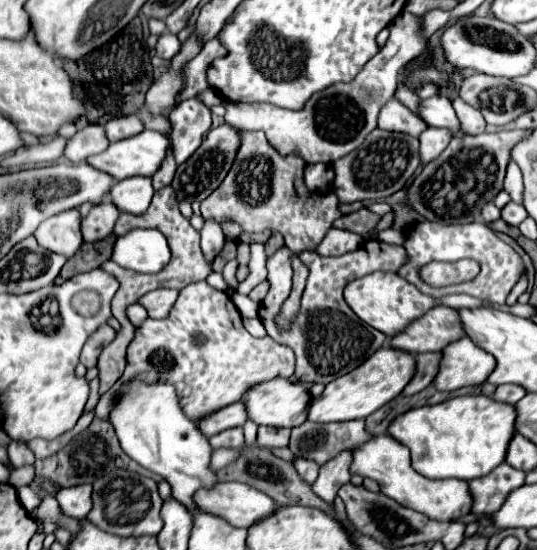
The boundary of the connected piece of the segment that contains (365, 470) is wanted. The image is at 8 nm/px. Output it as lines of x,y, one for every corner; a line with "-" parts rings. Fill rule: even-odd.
388,434
376,436
368,442
364,442
362,446
358,446
354,450
354,462
350,466
352,474
360,474
360,476
368,476
378,480
380,490
394,498
398,504
406,506
406,508
414,508
418,512
422,512
424,516
432,518
432,520
458,520
466,514
470,514
472,510
472,496
470,496
470,488
468,482
464,480
430,480
426,476
422,476
420,472
414,472
412,468
412,458
410,458
410,450
400,444
398,440
394,440

